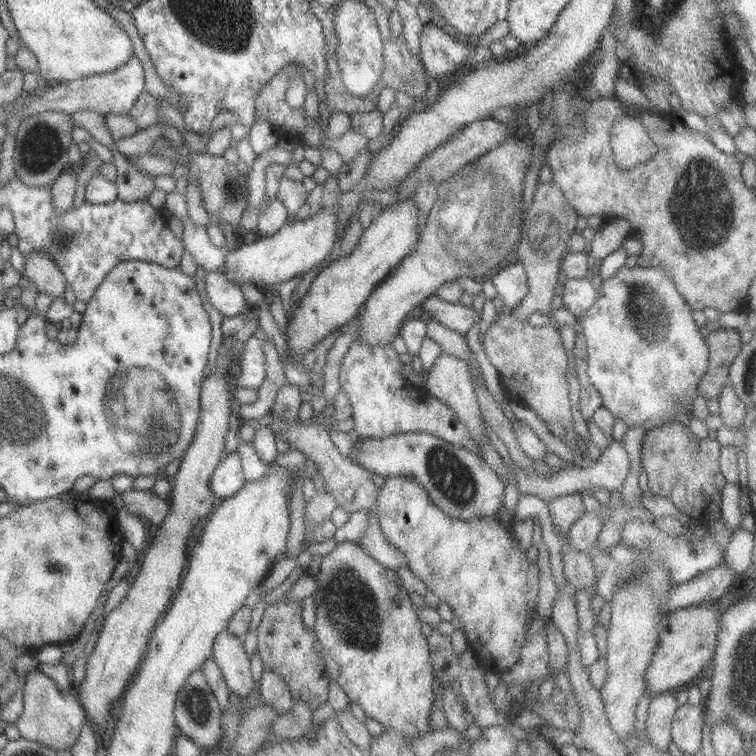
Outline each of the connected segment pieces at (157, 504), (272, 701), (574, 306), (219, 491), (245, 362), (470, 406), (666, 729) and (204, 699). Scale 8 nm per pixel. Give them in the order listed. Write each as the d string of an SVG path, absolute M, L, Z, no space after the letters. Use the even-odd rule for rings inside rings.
M129 489L119 493L123 500L123 507L131 513L141 518L149 528L161 524L163 517L169 513L169 504L157 498L151 490Z
M263 669L257 684L259 690L256 696L261 696L262 704L273 707L277 711L277 716L289 711L289 707L293 705L293 700L285 681L279 675Z
M585 278L566 279L561 285L562 306L575 318L583 316L596 300L597 290Z
M223 452L219 462L212 470L210 489L216 497L226 499L235 494L244 483L239 455L234 452Z
M251 336L244 344L239 358L239 374L235 380L237 389L257 391L264 379L263 344Z
M439 352L433 364L431 364L431 368L423 375L423 380L425 381L426 392L438 402L445 404L457 416L461 424L469 430L473 442L480 448L481 443L479 443L479 440L485 433L486 426L483 424L479 414L476 393L474 392L467 364L463 360L451 356L451 354Z
M665 691L650 698L644 730L646 738L659 751L667 750L670 742L670 725L677 707L674 692Z
M199 670L191 672L183 686L177 691L173 714L177 733L195 742L203 752L214 751L219 746L223 735L219 722L221 715L219 705Z

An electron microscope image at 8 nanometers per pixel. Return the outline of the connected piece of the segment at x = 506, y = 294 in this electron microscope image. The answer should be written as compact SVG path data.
M509 260L489 281L502 303L503 307L513 309L527 293L526 277L523 266L515 261Z

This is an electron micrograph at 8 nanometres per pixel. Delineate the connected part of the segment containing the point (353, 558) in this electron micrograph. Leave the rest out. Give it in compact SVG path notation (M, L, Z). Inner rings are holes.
M341 542L336 544L331 552L321 557L319 570L311 578L317 582L315 593L313 593L316 608L315 624L311 630L317 638L318 646L321 646L320 652L328 678L341 688L352 704L360 706L365 716L369 716L381 724L382 729L394 730L394 732L411 740L421 737L423 733L429 733L431 729L427 722L435 696L433 689L436 688L436 679L433 676L433 668L429 660L426 638L419 630L421 623L417 620L416 610L411 608L411 601L407 596L408 591L403 588L396 571L383 568L383 565L375 562L365 551L362 551L357 543Z

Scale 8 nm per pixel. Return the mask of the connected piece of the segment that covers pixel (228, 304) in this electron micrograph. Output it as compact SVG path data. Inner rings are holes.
M205 272L203 276L207 302L223 315L235 317L247 310L247 304L239 287L228 282L219 272Z

